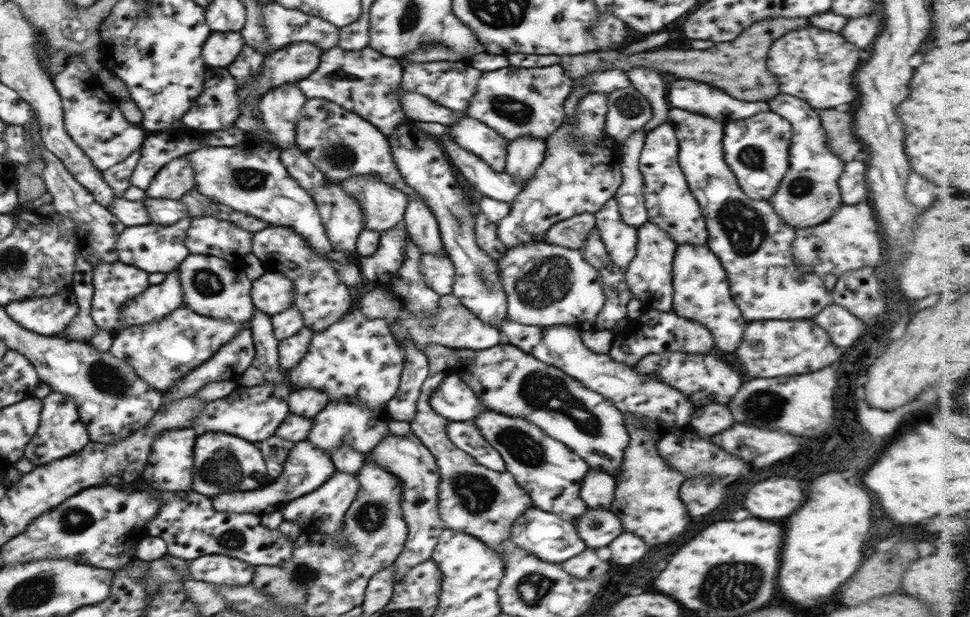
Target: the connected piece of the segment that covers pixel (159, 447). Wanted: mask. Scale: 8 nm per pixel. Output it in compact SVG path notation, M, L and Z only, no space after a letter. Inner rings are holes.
M192 428L186 430L168 430L160 432L157 439L151 446L148 462L140 479L145 480L152 489L156 491L168 492L190 492L192 491L192 467L193 467L193 450L196 432Z

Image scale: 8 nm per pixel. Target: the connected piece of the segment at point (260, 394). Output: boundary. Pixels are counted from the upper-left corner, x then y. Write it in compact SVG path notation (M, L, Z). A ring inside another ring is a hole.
M264 384L264 386L246 387L238 386L234 392L226 398L208 402L202 412L194 418L194 426L202 426L204 432L230 432L238 438L248 442L260 442L276 434L278 426L291 414L288 406L288 398L293 388L276 386L276 384Z

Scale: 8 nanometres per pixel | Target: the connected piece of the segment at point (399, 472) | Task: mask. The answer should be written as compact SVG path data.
M408 434L408 436L386 436L364 455L365 461L366 455L373 458L379 467L381 466L401 480L401 515L402 520L407 524L408 534L402 552L393 562L393 566L395 566L393 582L396 583L401 580L408 570L431 558L438 542L437 538L443 533L445 526L443 526L438 512L440 473L434 455L413 434Z

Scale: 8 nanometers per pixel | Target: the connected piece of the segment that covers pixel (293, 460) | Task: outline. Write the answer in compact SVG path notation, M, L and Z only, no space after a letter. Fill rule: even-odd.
M309 440L298 441L294 448L290 449L288 462L285 462L284 474L280 474L280 478L276 478L276 482L272 482L270 486L262 488L262 494L256 494L256 490L252 492L225 492L216 497L211 498L214 510L218 512L246 512L258 515L268 514L274 510L282 510L288 503L296 498L314 492L322 486L337 470L330 458L330 452L324 452L313 446Z

